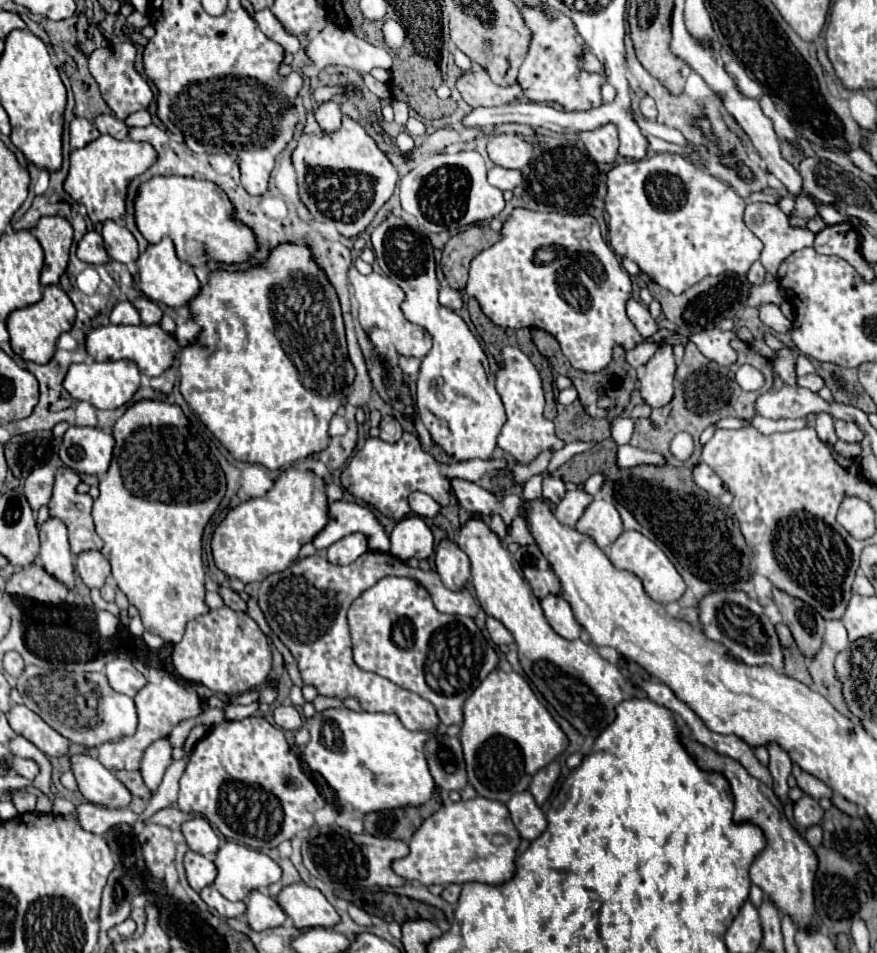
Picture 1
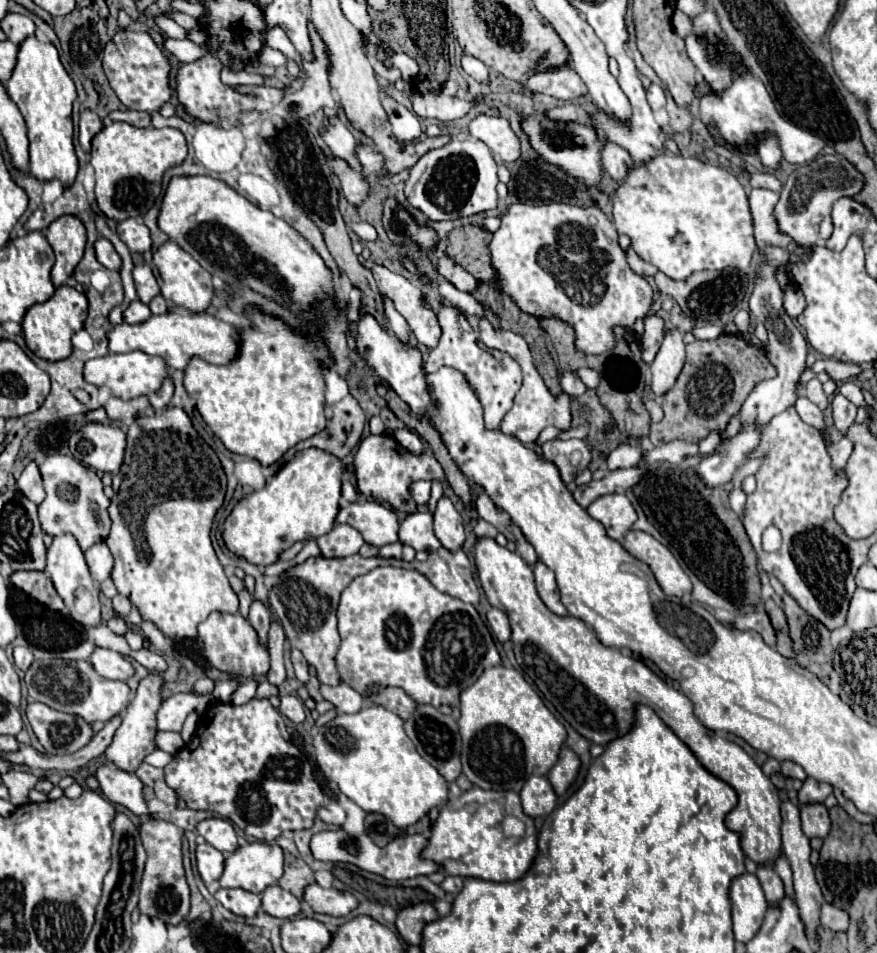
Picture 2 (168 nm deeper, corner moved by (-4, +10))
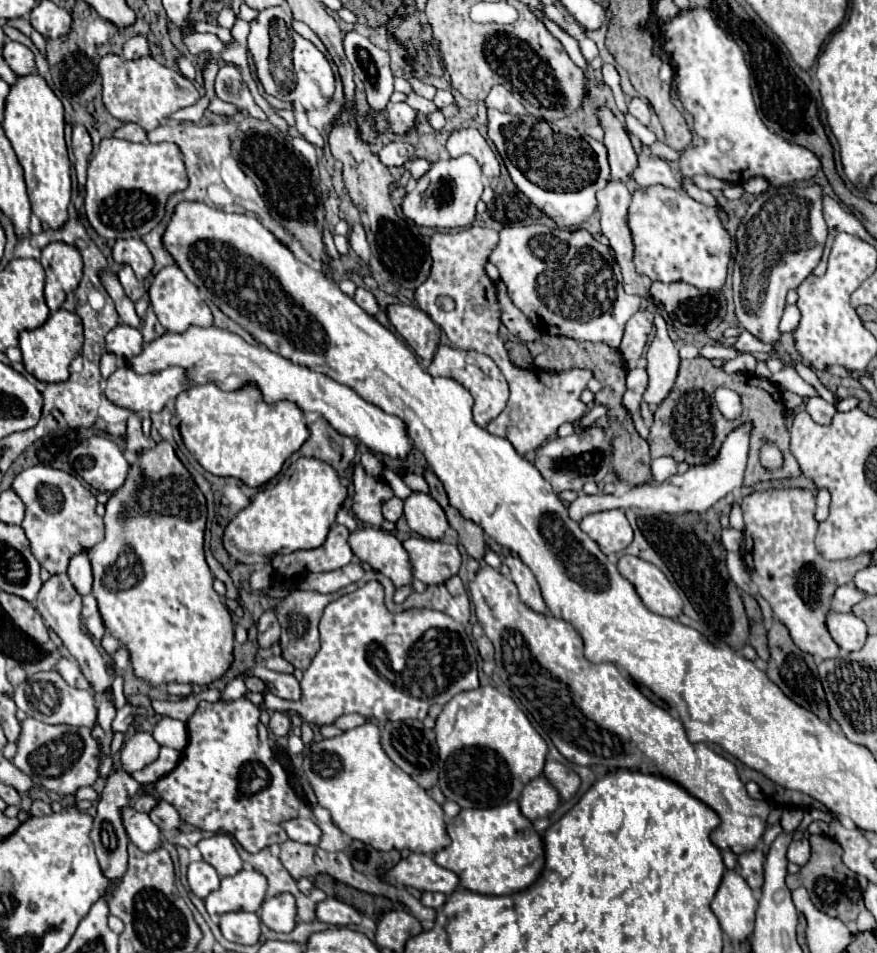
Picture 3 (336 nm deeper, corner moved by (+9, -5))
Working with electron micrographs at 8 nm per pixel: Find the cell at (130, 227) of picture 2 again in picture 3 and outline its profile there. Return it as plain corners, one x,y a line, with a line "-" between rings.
119,239
113,245
113,261
121,265
129,265
137,279
143,281
151,267
153,267
153,257
149,255
149,249
145,247
143,241
139,239

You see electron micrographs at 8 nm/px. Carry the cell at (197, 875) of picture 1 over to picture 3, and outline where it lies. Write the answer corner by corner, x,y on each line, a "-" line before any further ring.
205,861
189,863
187,881
189,881
191,891
199,899
205,899
211,891
219,889
219,875
217,875
217,871
209,863
205,863

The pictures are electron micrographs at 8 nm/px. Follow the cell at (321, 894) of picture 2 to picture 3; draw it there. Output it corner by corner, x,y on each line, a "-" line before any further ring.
327,897
325,901
317,903
315,915
317,915
317,921
329,923
329,925
339,925
339,927
361,923
361,915
351,905
337,901
333,897

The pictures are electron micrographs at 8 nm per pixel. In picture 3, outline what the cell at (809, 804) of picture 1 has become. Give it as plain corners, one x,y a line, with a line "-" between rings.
799,837
795,839
789,849
787,849
787,859
791,863
797,863
797,865
805,865
807,859
809,859
809,839
805,837

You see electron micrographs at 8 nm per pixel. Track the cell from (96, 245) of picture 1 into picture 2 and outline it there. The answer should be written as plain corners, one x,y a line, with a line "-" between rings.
98,238
98,242
96,242
96,258
108,270
120,272
120,268
122,268
122,258
114,250
114,246
108,240
104,240
104,238

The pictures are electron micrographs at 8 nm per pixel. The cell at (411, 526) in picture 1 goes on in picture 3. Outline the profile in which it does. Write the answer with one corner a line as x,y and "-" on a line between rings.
409,537
403,541
403,549
409,553
411,573
425,585
439,585
461,567
461,553
455,545

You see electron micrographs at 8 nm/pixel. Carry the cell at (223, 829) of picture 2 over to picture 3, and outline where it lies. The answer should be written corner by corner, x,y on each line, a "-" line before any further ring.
213,835
197,843
203,861
207,861
221,877
241,871
241,857
229,835

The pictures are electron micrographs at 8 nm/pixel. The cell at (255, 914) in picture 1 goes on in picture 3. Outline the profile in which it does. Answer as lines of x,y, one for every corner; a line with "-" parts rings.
277,895
265,899
259,911
259,919
273,931
289,933
295,927
295,899
293,895

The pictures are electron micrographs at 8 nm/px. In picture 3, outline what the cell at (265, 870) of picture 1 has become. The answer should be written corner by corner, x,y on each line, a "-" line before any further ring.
241,869
233,877
223,877
221,887
205,899
209,915
227,911
257,911
265,899
267,879
255,869

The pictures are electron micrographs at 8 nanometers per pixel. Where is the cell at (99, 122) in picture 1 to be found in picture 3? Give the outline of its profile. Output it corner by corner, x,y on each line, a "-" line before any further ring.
125,123
123,127
119,127
115,133
113,133
117,139
125,139
125,141
133,141
133,143
147,143
147,135
145,131
135,125
135,123

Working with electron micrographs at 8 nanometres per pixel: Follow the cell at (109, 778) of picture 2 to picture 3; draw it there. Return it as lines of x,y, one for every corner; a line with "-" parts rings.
133,807
121,809
121,819
125,825
125,831
129,839
141,849
141,851
155,851
161,841
159,827
149,819
147,813
137,813

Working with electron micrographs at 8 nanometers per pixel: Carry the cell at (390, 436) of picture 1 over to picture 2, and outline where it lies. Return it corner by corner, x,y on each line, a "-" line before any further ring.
396,430
396,432
394,432
394,438
398,440
400,446
408,448
408,452
416,452
416,454
424,452
424,442
422,442
422,440
418,438
418,434
412,432
412,430

